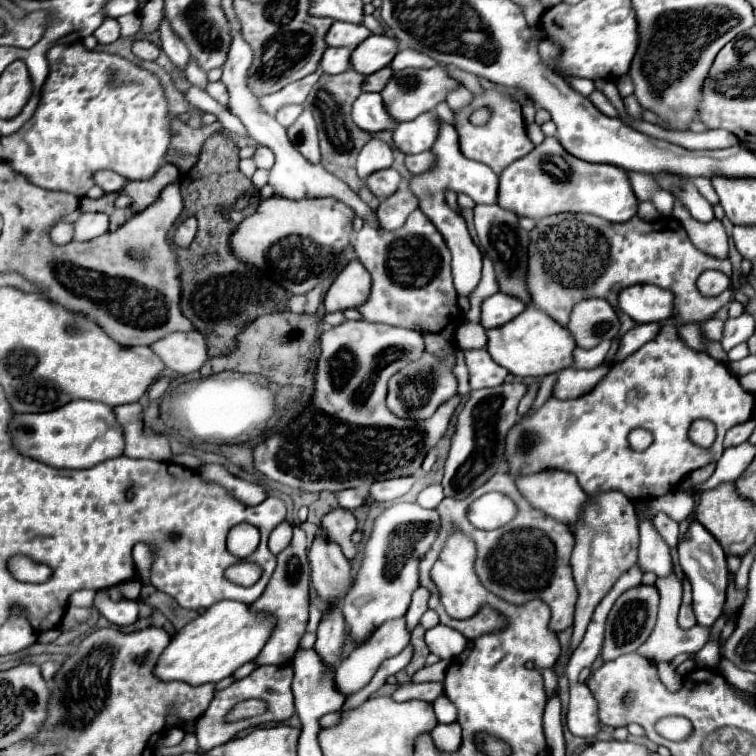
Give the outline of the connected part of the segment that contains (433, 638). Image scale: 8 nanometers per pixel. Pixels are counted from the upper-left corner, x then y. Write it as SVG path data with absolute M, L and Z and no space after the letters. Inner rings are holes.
M436 625L434 629L426 631L426 645L430 653L438 655L440 659L452 659L460 655L466 643L468 639L460 631L454 631L452 627L446 625Z

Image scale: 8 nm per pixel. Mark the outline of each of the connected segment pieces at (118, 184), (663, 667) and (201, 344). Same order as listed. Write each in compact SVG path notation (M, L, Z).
M96 171L96 173L94 173L94 183L96 183L102 191L112 193L112 191L120 191L120 189L124 187L126 179L120 177L120 175L116 175L114 171Z
M660 663L660 665L658 665L658 675L660 675L662 683L664 683L670 691L680 691L680 687L682 687L682 675L678 675L668 663Z
M198 331L170 333L154 341L150 349L162 359L168 369L180 375L198 371L198 367L202 367L202 363L208 359L204 335Z

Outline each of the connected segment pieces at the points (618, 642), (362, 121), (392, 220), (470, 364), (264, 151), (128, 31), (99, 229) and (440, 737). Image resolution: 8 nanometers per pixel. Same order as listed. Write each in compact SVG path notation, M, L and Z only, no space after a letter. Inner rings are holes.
M638 585L632 587L628 591L624 591L618 601L614 603L608 619L606 619L606 639L604 639L604 647L602 647L602 657L604 661L612 661L620 655L626 653L634 653L652 633L654 625L656 625L656 613L658 613L658 589L656 585Z
M362 93L354 101L352 119L360 129L364 129L368 133L376 133L376 131L394 127L394 121L386 113L382 97L378 93Z
M402 181L398 191L386 199L380 201L380 207L376 211L380 227L386 231L396 231L402 227L408 219L408 215L418 207L418 199L408 189L408 181Z
M464 349L466 367L470 373L470 387L482 389L482 387L494 387L502 385L508 371L492 361L486 349Z
M258 147L256 153L252 155L252 159L258 169L272 169L272 165L274 165L274 155L268 147Z
M130 13L130 15L122 15L118 17L118 23L122 27L122 37L136 37L138 31L140 31L140 17L136 13Z
M86 213L74 223L74 239L86 241L104 235L108 229L108 217L104 213Z
M438 723L432 731L430 731L434 743L438 749L442 751L456 751L460 747L460 725L458 723Z

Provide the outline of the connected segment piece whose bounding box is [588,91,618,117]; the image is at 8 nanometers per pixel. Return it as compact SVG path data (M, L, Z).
M594 91L588 99L594 103L594 107L596 107L600 113L604 113L604 115L608 115L608 117L618 117L618 111L614 109L614 105L608 101L608 97L606 97L602 91Z

